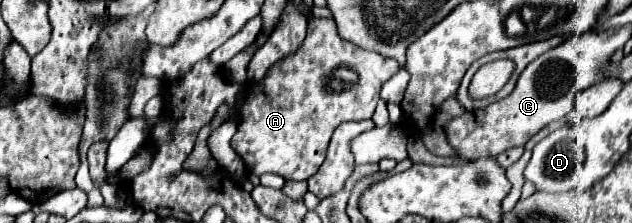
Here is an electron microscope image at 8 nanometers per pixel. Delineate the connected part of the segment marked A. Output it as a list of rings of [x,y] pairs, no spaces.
[[[311,16],[307,36],[297,52],[277,60],[263,80],[245,84],[241,122],[231,140],[247,172],[281,174],[285,180],[307,180],[327,158],[335,128],[347,120],[373,116],[381,84],[399,70],[399,62],[367,52],[339,36],[333,18]]]

